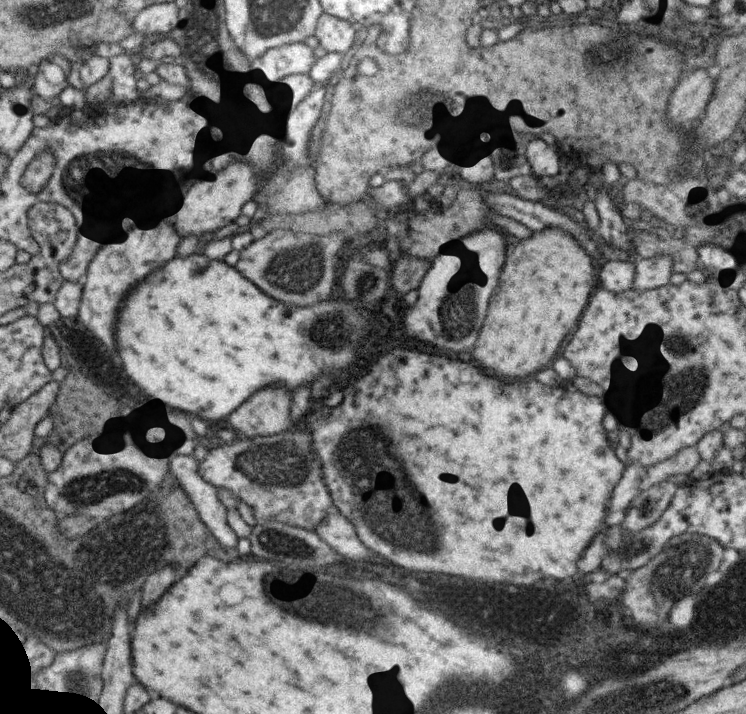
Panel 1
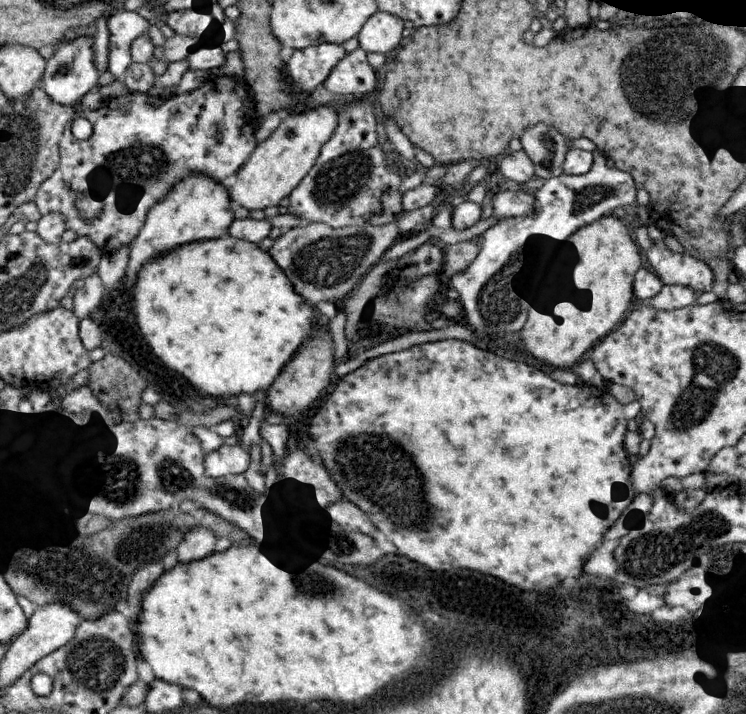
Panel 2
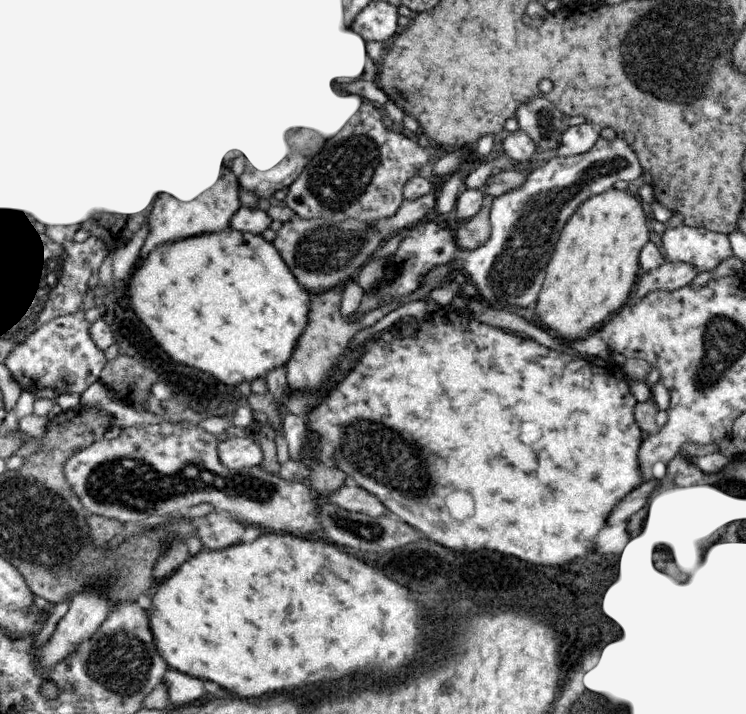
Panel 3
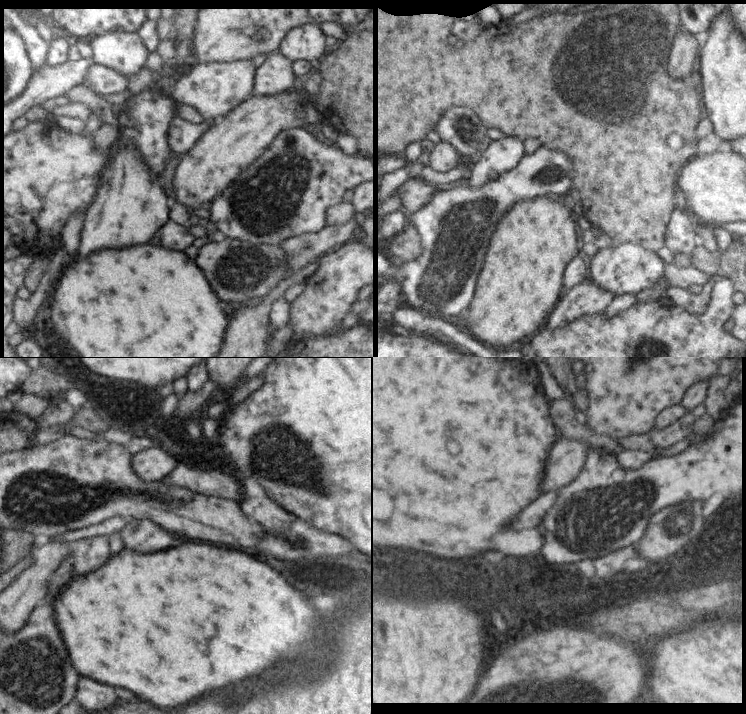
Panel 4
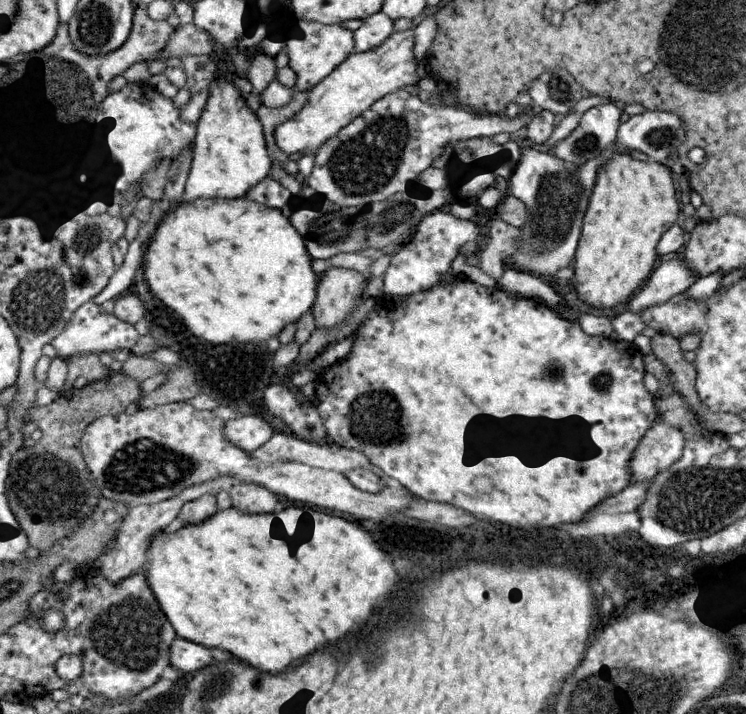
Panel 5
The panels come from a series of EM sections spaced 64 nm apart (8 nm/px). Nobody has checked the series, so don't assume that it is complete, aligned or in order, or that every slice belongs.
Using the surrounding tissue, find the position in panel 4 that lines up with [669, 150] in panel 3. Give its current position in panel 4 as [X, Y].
[594, 165]

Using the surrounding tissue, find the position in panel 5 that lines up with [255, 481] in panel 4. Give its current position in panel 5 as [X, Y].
[358, 449]

